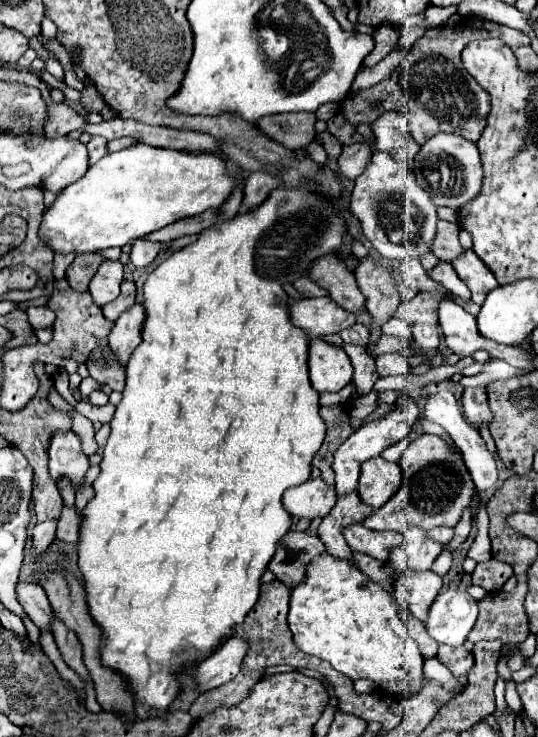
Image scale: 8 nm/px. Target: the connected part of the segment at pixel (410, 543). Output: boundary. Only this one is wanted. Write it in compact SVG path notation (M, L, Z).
M410 527L404 533L404 541L396 551L392 551L390 561L398 571L414 569L414 571L426 571L432 567L436 557L442 551L442 543L434 541L428 531L422 527Z

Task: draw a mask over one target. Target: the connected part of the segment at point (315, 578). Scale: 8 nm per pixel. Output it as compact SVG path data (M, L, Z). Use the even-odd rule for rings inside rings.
M326 553L320 555L320 559L312 559L312 563L308 563L304 581L290 589L288 627L300 651L328 661L336 671L352 679L370 679L386 693L410 697L418 693L424 683L424 657L418 643L408 635L400 611L402 607L398 605L396 597L390 591L384 591L384 587L378 583L372 583L372 579L368 579L368 575L364 575L354 561L348 563L348 559L334 559L334 555Z

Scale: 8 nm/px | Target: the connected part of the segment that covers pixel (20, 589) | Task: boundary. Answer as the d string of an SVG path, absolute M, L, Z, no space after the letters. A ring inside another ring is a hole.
M18 583L16 585L16 593L18 599L22 603L22 607L28 611L28 617L40 627L50 631L52 619L54 619L54 611L50 607L48 597L44 595L44 589L40 585L34 583Z

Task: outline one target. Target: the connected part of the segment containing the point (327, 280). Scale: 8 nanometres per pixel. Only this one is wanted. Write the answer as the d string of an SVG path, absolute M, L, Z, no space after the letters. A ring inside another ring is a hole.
M326 255L316 259L310 271L310 277L324 289L330 291L330 297L344 309L360 315L366 311L366 299L358 289L354 271L344 265L338 255Z

